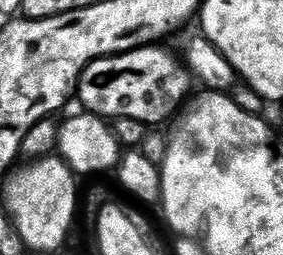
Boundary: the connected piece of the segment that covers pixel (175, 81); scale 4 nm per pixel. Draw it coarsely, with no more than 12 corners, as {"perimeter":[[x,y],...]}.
{"perimeter":[[146,45],[85,68],[86,112],[146,125],[190,98],[186,64]]}

